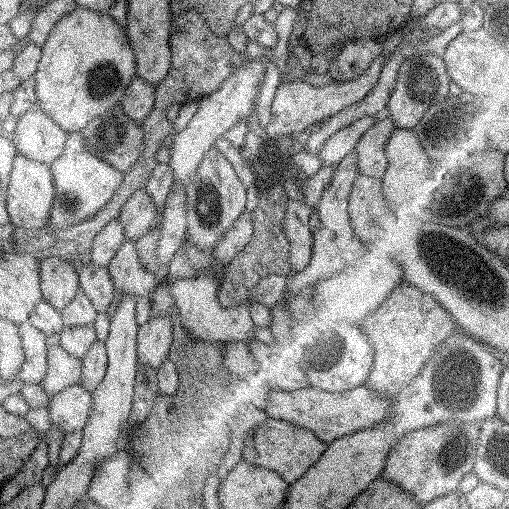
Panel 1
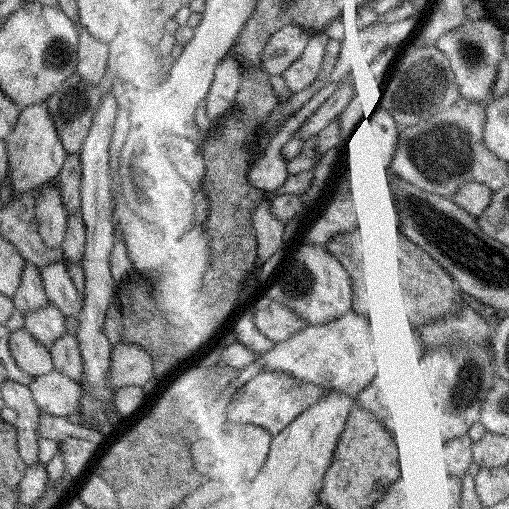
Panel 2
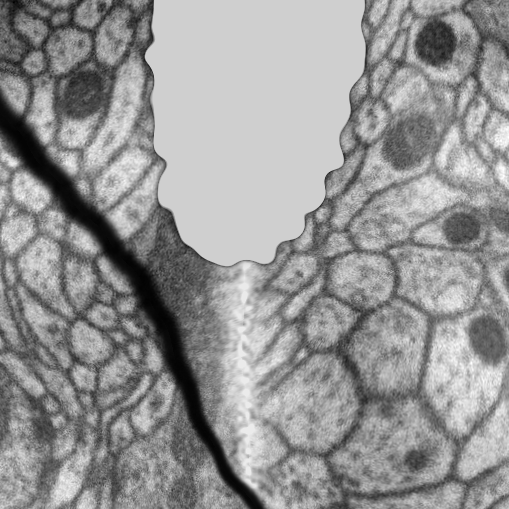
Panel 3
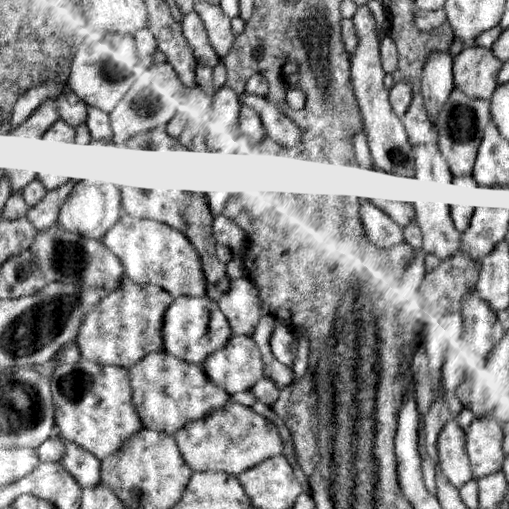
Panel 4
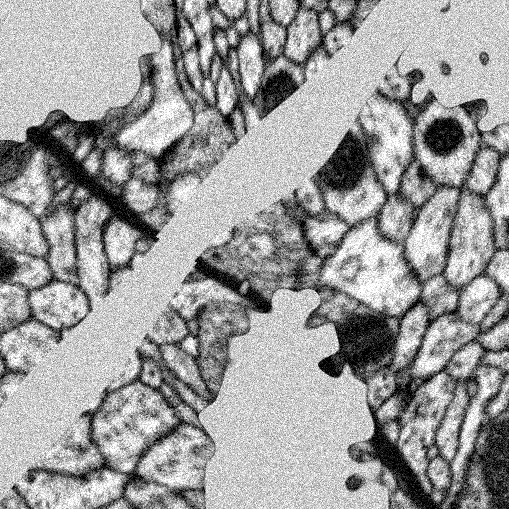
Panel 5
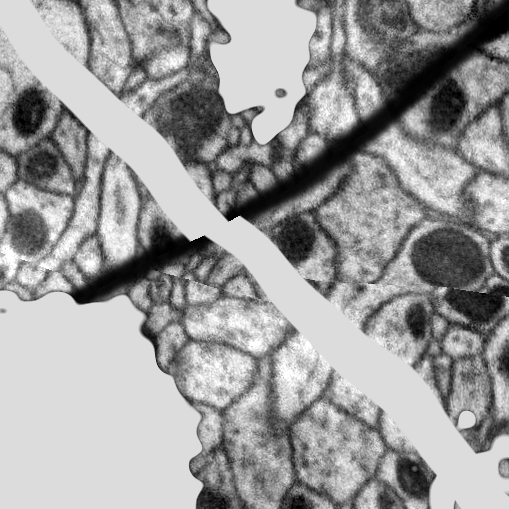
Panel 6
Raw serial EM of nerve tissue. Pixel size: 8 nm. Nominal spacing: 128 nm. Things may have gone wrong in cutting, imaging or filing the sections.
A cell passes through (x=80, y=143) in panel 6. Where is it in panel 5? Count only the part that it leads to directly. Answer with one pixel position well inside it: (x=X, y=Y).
(x=303, y=33)

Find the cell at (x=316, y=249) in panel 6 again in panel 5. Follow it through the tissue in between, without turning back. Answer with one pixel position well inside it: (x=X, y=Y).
(x=61, y=305)

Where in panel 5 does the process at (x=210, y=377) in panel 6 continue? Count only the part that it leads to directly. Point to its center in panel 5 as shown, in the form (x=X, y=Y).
(x=128, y=418)

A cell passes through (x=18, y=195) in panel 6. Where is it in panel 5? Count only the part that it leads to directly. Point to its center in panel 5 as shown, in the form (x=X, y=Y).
(x=385, y=123)

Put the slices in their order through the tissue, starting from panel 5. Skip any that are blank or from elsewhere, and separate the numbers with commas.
5, 3, 4, 2, 1, 6

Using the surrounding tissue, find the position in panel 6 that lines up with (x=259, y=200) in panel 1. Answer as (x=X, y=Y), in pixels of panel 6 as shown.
(x=227, y=175)

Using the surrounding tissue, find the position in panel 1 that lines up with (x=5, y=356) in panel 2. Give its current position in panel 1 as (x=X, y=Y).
(x=41, y=357)

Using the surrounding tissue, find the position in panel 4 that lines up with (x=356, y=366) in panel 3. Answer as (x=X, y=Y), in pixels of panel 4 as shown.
(x=181, y=406)

